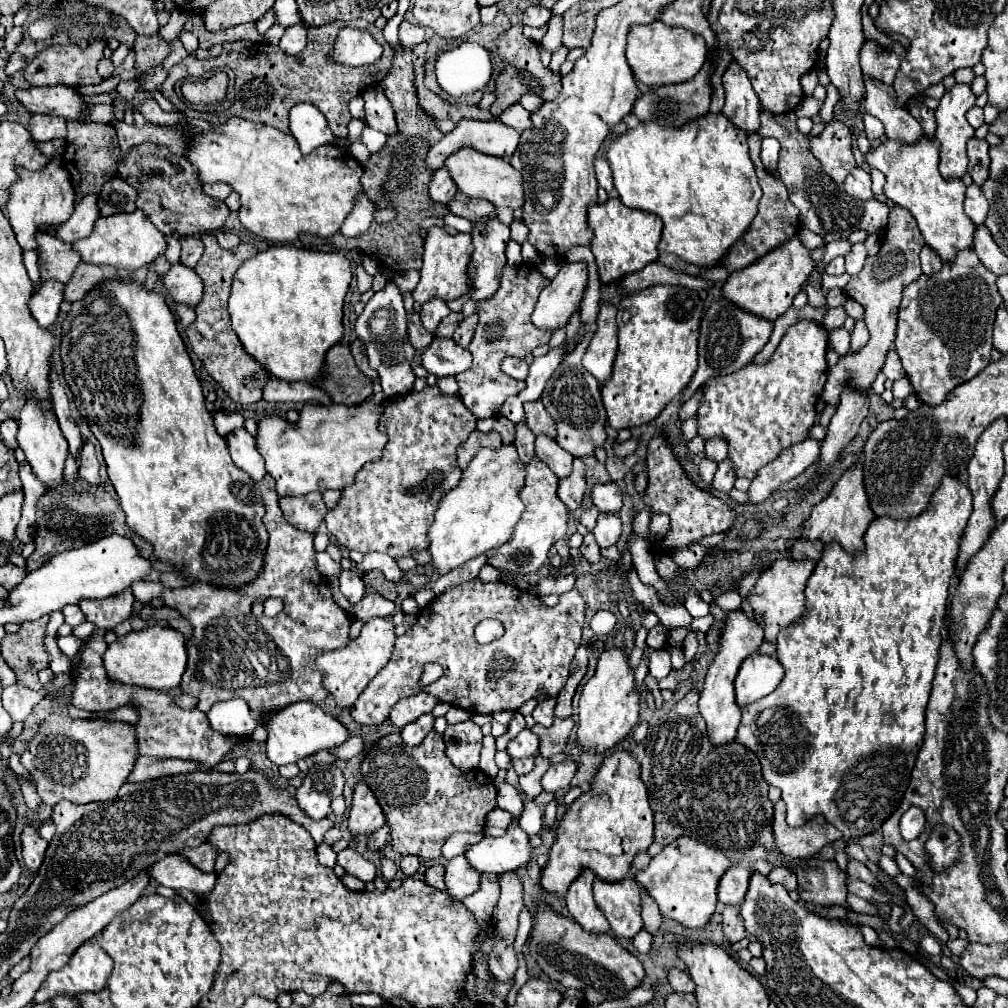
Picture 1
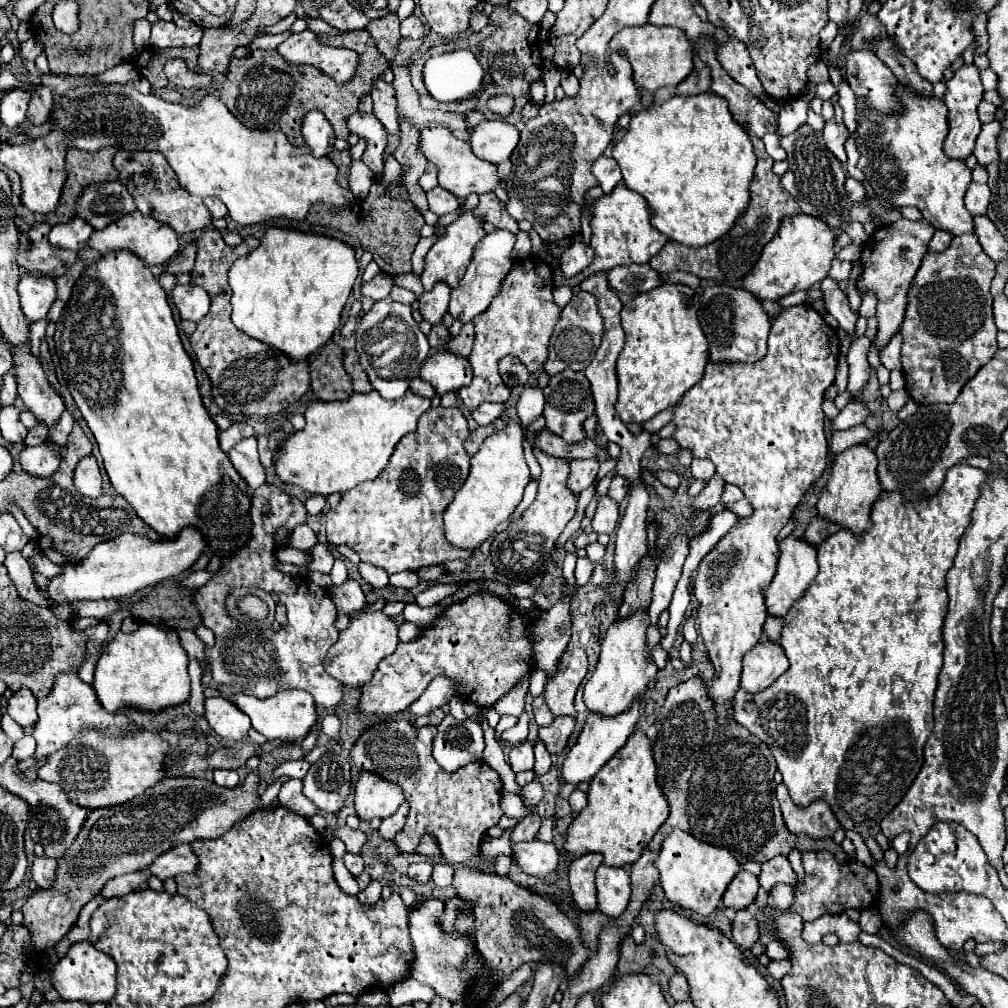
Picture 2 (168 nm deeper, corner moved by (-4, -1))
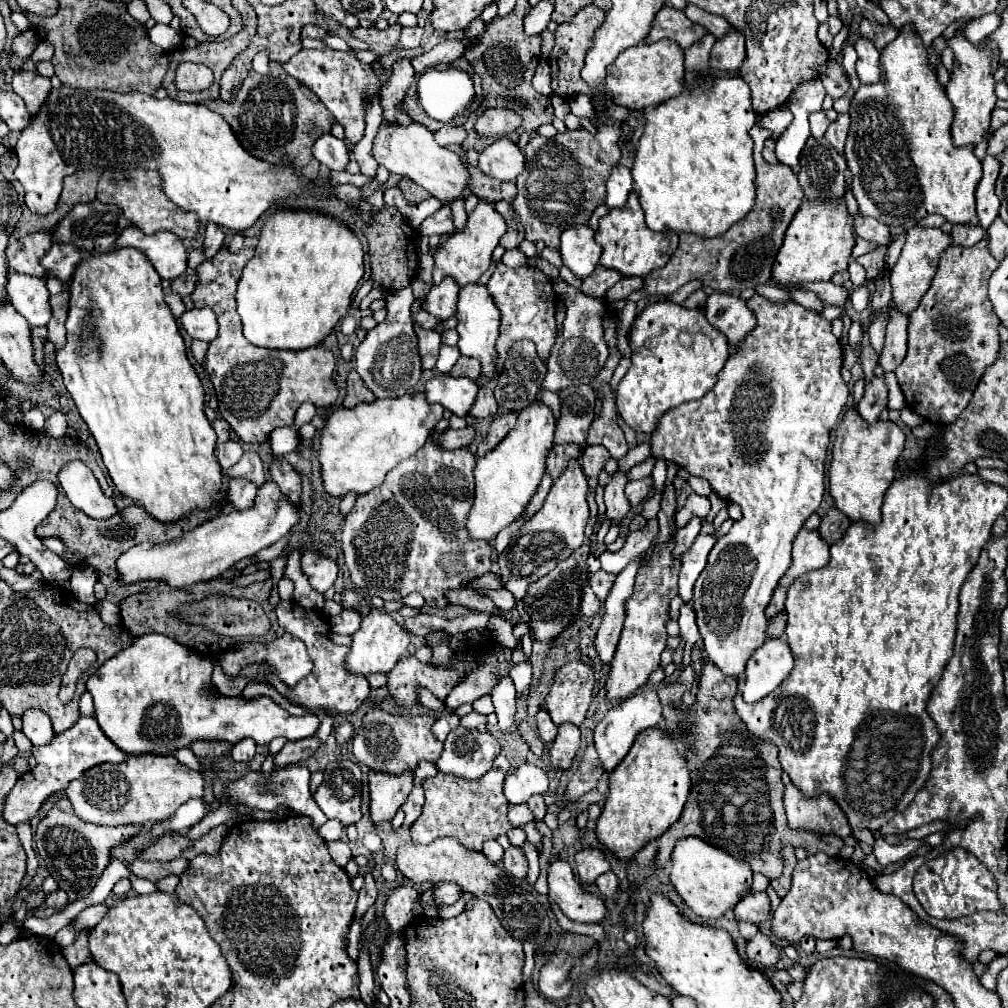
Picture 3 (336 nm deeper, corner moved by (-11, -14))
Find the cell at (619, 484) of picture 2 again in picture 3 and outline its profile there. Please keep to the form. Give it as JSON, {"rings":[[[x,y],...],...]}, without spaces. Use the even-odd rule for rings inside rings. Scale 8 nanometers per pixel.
{"rings":[[[641,478],[641,480],[631,480],[625,488],[625,496],[629,500],[631,506],[637,506],[641,502],[645,502],[645,498],[649,496],[649,490],[653,486],[653,478]]]}

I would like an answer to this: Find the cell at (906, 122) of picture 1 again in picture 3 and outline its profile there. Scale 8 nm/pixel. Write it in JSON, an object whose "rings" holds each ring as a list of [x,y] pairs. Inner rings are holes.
{"rings":[[[859,38],[855,42],[857,50],[857,76],[861,84],[877,84],[881,80],[881,68],[879,68],[879,52],[867,38]]]}

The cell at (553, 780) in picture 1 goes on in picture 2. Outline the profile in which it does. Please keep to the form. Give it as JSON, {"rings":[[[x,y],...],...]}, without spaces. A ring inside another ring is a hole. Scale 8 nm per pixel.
{"rings":[[[640,697],[636,701],[636,707],[632,707],[632,711],[624,711],[624,715],[614,715],[612,719],[604,719],[604,715],[588,715],[582,733],[576,741],[576,745],[568,751],[564,767],[562,767],[562,777],[568,783],[580,783],[580,781],[588,781],[592,779],[608,759],[612,759],[612,755],[628,741],[628,737],[634,733],[636,723],[640,719],[640,705],[642,705],[644,697]]]}

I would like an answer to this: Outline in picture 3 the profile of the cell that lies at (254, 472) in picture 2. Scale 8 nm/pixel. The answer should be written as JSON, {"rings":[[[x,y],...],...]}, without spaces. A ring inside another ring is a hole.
{"rings":[[[231,478],[229,480],[229,500],[237,510],[251,508],[251,504],[255,504],[257,492],[259,492],[257,484],[249,478]]]}

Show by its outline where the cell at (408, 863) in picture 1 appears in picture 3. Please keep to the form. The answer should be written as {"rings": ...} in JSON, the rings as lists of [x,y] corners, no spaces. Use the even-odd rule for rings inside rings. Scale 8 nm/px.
{"rings":[[[443,882],[433,884],[431,890],[433,890],[435,902],[439,902],[439,904],[453,904],[459,900],[459,896],[463,892],[457,884],[443,884]]]}

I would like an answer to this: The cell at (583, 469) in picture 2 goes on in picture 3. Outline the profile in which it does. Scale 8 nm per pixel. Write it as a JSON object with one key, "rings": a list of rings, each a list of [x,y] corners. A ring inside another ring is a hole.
{"rings":[[[587,446],[585,452],[583,452],[583,458],[581,458],[583,474],[587,478],[597,478],[609,458],[611,456],[609,456],[609,452],[603,446]]]}

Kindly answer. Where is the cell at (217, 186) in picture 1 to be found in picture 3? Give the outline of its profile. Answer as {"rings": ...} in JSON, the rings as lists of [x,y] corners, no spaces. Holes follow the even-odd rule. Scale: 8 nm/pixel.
{"rings":[[[207,222],[207,226],[205,226],[205,256],[207,256],[207,260],[219,252],[219,248],[223,246],[223,240],[225,240],[225,232],[221,230],[221,226],[215,222]]]}

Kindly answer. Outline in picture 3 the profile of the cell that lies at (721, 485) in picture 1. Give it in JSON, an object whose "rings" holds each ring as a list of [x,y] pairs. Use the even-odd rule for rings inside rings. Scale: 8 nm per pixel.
{"rings":[[[691,520],[685,528],[675,532],[675,538],[673,538],[673,556],[677,560],[687,552],[687,548],[691,548],[691,544],[699,536],[699,532],[701,532],[701,520]]]}

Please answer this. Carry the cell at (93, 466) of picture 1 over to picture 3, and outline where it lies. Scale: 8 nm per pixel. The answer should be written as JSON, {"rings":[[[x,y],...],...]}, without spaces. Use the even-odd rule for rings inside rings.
{"rings":[[[83,462],[67,464],[59,472],[59,484],[71,504],[91,518],[109,518],[117,512],[115,502],[103,494],[93,472]]]}

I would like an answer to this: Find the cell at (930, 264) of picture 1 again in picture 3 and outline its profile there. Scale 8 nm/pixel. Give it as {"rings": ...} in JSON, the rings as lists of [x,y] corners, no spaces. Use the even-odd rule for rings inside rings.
{"rings":[[[953,226],[953,232],[951,232],[951,244],[953,246],[975,246],[981,238],[983,238],[985,230],[979,228],[979,226]]]}

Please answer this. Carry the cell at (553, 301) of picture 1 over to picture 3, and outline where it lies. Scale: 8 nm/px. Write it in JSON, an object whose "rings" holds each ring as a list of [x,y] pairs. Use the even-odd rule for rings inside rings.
{"rings":[[[573,226],[561,234],[563,264],[581,280],[591,276],[601,258],[601,246],[593,236],[595,232],[589,226]]]}

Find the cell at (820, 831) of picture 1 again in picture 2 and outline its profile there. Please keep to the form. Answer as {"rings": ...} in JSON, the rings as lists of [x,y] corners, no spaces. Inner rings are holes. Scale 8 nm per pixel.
{"rings":[[[782,783],[776,787],[776,795],[778,795],[782,815],[790,833],[794,835],[806,833],[810,837],[824,837],[840,829],[840,823],[836,815],[832,815],[832,809],[828,807],[828,803],[818,799],[818,801],[812,801],[808,807],[796,807],[796,803],[792,803],[788,795],[788,789]]]}

